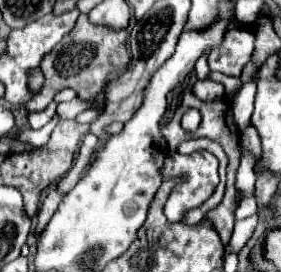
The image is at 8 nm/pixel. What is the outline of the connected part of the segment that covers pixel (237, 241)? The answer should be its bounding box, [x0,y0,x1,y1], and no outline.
[226,216,256,254]

